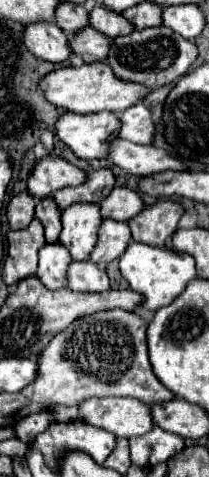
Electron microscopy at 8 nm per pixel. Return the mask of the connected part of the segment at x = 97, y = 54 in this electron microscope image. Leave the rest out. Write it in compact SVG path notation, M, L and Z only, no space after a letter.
M87 25L69 39L69 45L73 55L81 55L85 63L93 63L93 61L103 61L107 57L111 39Z

